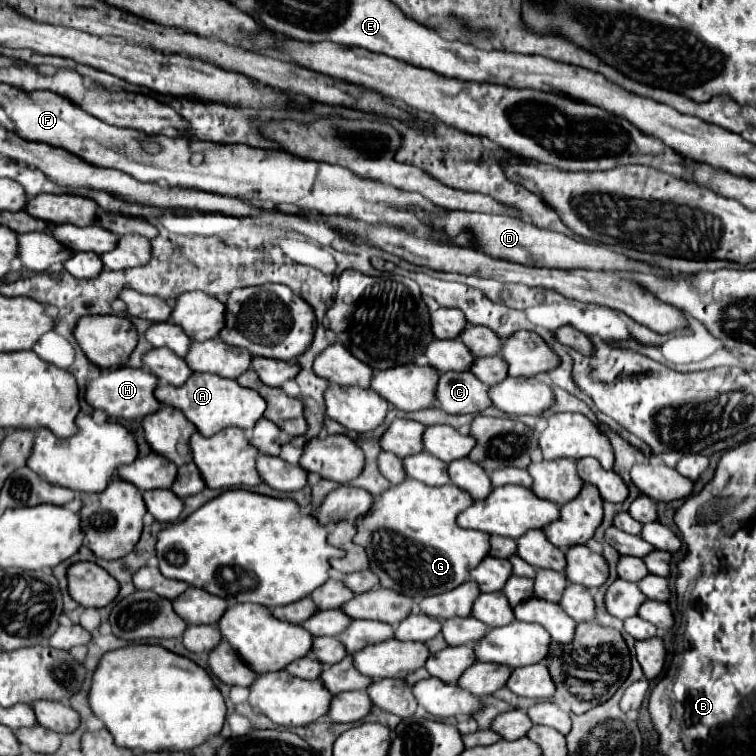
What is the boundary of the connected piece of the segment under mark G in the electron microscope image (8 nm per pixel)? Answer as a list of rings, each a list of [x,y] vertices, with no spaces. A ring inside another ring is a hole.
[[[404,479],[400,485],[390,487],[378,499],[374,499],[372,509],[360,519],[356,519],[354,543],[366,549],[370,559],[370,569],[380,579],[380,587],[388,587],[396,593],[416,599],[450,591],[460,583],[464,583],[470,571],[488,555],[490,535],[472,529],[460,529],[456,525],[456,515],[466,507],[470,507],[472,503],[474,503],[472,497],[466,495],[466,491],[460,491],[452,483],[442,487],[430,487],[416,479]]]

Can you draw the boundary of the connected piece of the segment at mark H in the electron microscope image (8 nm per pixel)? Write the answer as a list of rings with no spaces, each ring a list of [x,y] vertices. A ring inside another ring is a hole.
[[[118,367],[108,373],[102,373],[100,377],[92,379],[84,391],[84,399],[90,407],[102,409],[108,413],[108,417],[116,419],[136,419],[144,417],[148,413],[154,413],[158,409],[158,401],[154,397],[154,389],[158,385],[156,375],[144,371],[144,369],[132,369],[132,367]]]

